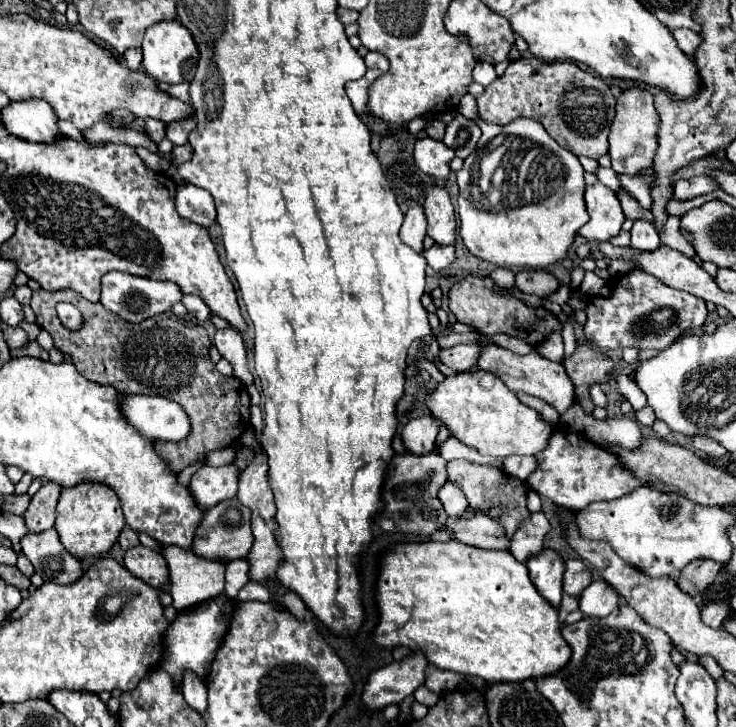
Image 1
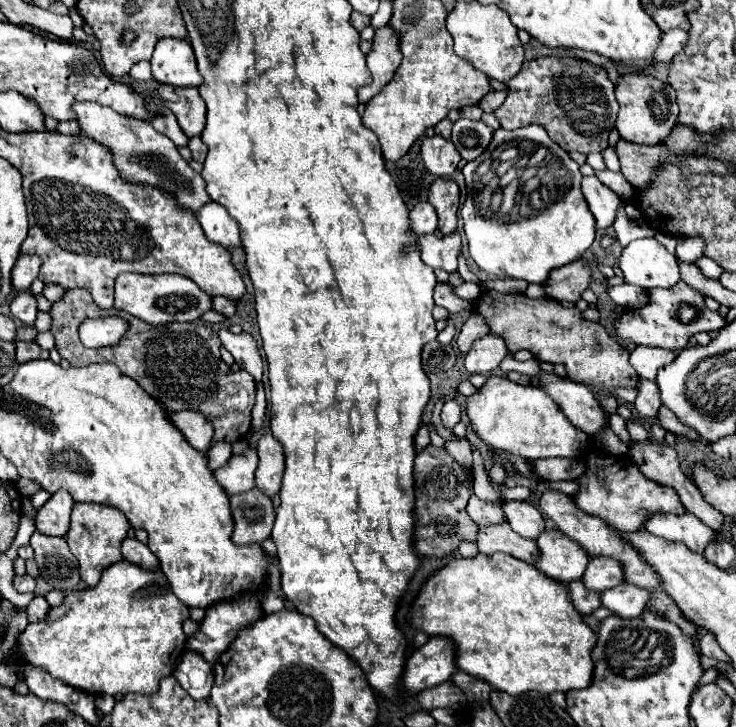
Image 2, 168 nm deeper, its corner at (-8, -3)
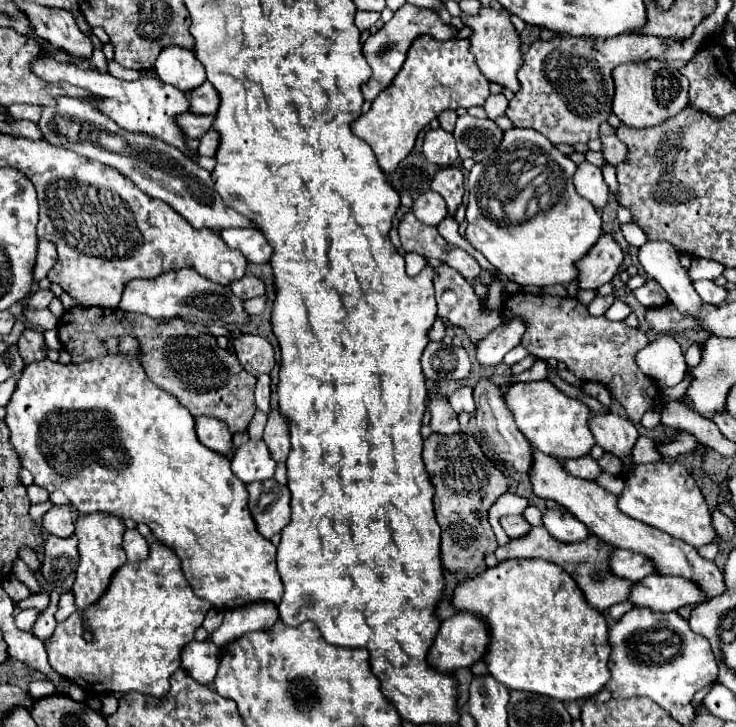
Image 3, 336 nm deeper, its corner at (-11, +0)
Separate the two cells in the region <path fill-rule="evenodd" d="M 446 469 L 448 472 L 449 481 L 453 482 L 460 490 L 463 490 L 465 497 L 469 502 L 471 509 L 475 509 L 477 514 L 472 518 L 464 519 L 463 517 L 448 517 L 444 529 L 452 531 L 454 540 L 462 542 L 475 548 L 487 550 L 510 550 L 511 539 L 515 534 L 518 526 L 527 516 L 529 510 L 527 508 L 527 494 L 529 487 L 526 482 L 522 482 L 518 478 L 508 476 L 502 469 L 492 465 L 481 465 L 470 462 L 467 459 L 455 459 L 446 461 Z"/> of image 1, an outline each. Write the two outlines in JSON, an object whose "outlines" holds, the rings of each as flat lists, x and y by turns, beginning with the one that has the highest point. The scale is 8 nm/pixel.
{"outlines":[[[467,459,446,461,446,469,449,481,463,490,470,508,475,509,479,514,485,514,493,518,501,524,510,539,513,539,518,526,530,513,526,505,529,491,527,483,508,476,500,468,492,465,475,464]],[[477,513,472,518,448,517,444,529,452,531,454,540,475,548,510,550,511,539,501,524,490,516]]]}

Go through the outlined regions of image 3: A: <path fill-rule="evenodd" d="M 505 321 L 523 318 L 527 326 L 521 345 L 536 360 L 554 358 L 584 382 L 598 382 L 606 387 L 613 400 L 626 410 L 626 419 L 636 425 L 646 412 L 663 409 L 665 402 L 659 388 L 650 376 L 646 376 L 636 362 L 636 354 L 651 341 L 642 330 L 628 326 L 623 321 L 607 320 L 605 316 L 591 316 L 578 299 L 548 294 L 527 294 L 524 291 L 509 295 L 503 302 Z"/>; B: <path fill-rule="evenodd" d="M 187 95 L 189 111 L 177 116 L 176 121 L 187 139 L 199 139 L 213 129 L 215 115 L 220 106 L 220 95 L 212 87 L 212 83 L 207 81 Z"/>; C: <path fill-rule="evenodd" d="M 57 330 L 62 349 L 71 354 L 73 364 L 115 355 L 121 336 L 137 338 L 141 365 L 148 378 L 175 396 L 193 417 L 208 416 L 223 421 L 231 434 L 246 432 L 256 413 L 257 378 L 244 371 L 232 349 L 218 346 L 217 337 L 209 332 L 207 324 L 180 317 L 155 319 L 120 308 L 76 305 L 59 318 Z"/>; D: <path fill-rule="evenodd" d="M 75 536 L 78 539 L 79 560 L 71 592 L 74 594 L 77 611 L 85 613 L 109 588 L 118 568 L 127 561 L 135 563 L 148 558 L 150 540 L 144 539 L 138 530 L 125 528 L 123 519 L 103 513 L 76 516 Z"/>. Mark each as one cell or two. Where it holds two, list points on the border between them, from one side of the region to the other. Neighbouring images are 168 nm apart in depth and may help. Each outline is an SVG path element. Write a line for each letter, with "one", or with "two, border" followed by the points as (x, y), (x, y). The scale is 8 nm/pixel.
A: one
B: two, border (189, 111), (202, 113), (214, 115)
C: one
D: two, border (126, 528), (122, 534), (121, 548), (127, 560)

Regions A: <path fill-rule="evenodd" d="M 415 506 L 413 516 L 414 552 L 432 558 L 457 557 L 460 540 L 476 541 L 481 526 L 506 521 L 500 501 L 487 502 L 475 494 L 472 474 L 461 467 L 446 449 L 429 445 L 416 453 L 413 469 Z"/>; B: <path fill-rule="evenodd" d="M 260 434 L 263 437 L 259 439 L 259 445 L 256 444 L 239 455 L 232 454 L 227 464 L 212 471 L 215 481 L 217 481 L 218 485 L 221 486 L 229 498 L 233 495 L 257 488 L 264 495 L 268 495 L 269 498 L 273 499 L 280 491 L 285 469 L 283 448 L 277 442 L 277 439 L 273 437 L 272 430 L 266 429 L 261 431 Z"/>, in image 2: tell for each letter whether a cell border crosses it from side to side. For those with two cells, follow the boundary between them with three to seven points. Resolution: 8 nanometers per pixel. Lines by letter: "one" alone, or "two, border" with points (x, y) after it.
A: two, border (472, 493), (467, 499), (465, 509), (468, 516), (479, 527)
B: two, border (255, 446), (257, 454), (257, 465), (253, 474), (255, 487)

